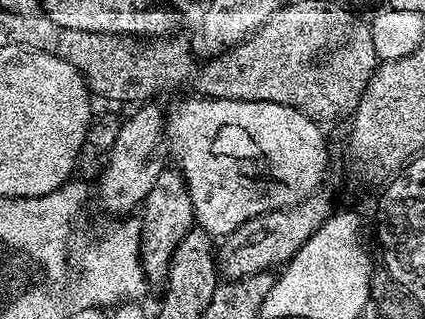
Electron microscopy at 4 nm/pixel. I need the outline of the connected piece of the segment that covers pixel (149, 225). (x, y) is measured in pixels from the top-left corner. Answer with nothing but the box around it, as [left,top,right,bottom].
[140,168,195,282]

